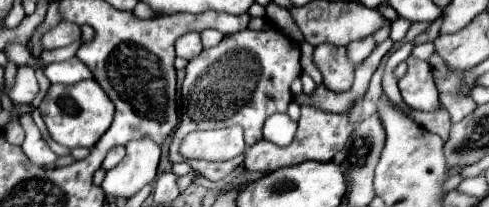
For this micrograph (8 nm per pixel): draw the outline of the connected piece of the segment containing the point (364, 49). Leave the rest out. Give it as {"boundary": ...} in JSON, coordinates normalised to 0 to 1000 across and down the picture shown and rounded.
{"boundary":[[[763,174],[714,213],[710,222],[710,280],[714,280],[714,300],[722,300],[730,319],[759,261],[759,242],[763,242]]]}

